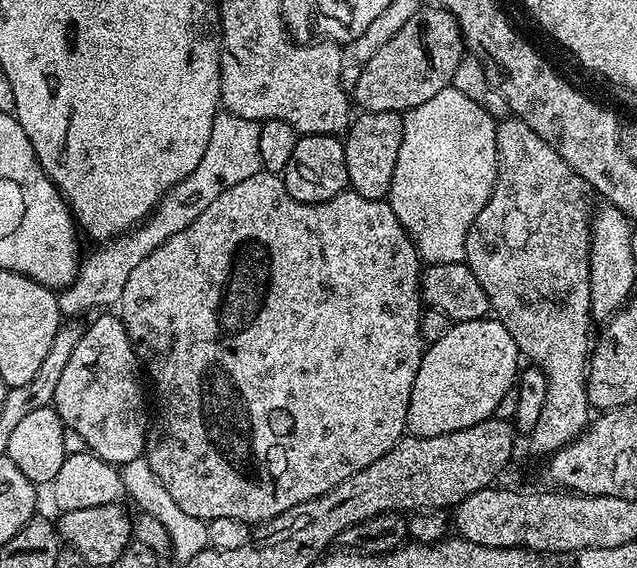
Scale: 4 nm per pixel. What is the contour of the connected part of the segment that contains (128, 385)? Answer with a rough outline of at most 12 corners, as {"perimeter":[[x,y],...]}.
{"perimeter":[[115,314],[84,327],[55,400],[106,464],[144,455],[139,355]]}

